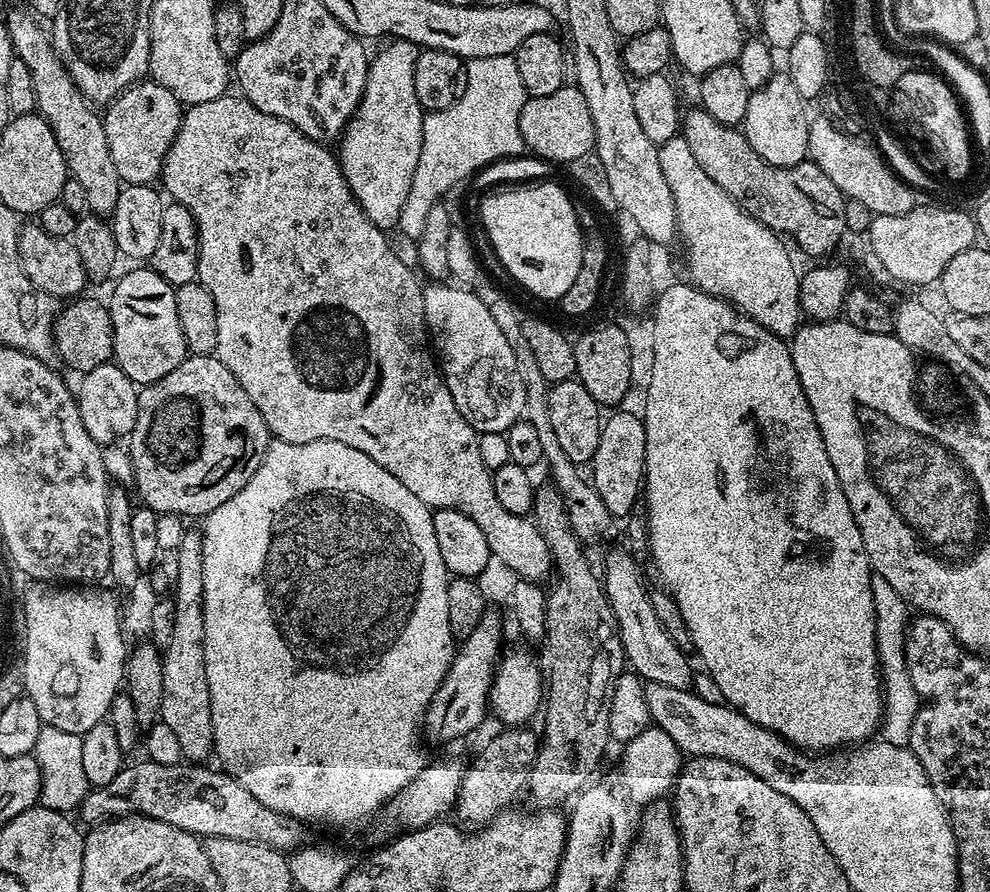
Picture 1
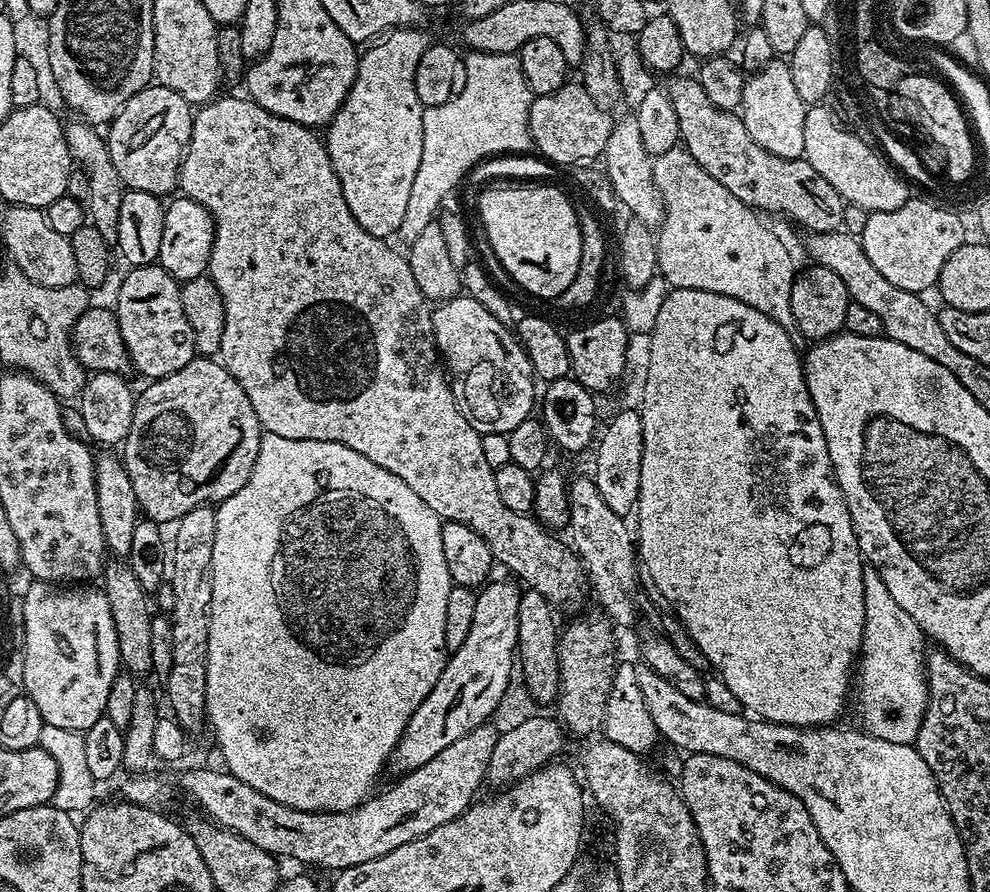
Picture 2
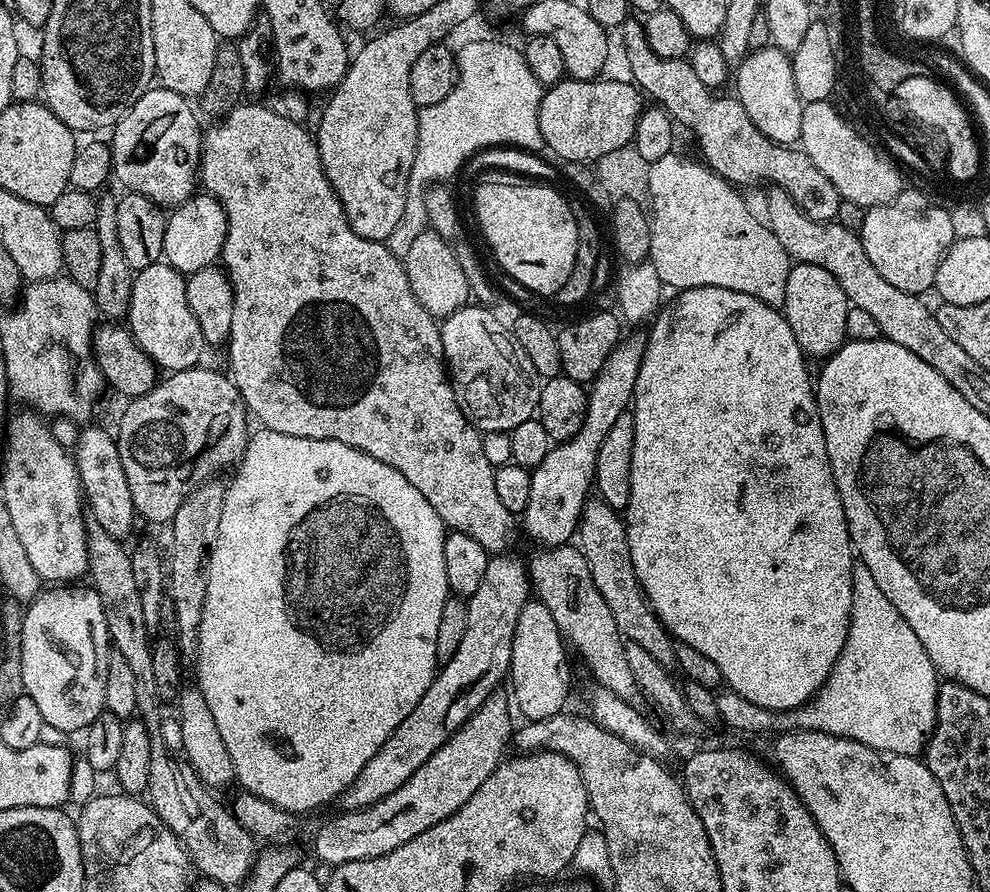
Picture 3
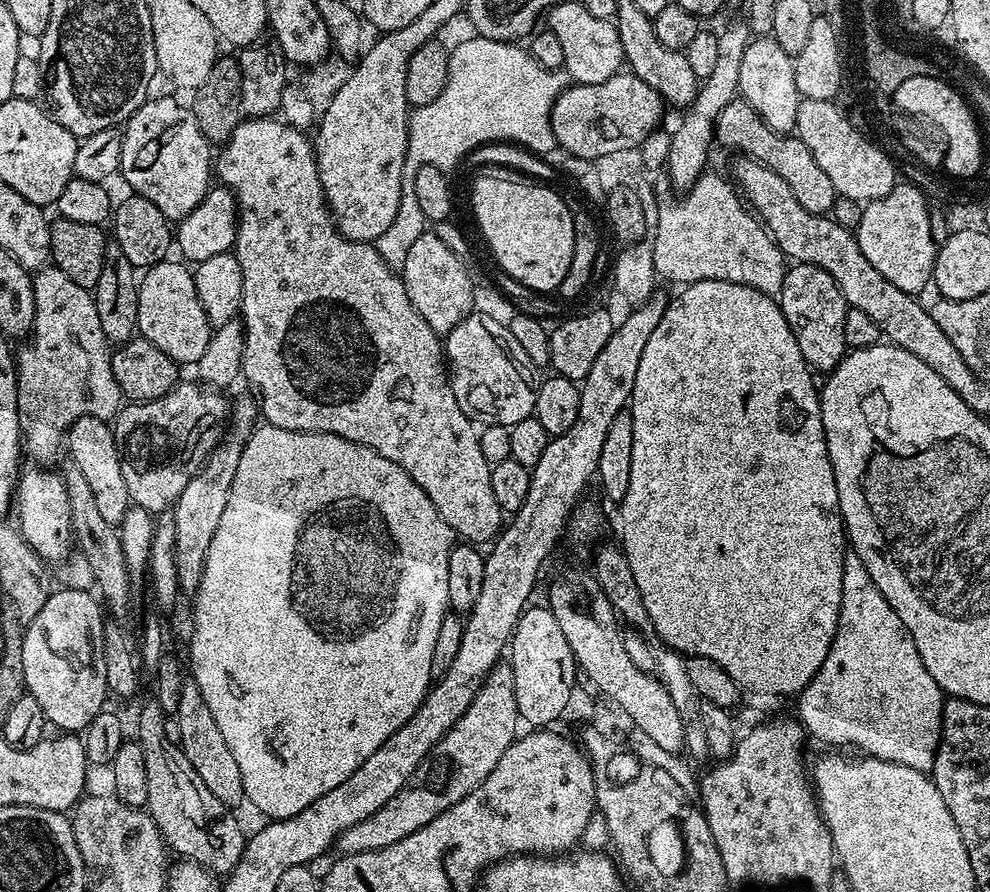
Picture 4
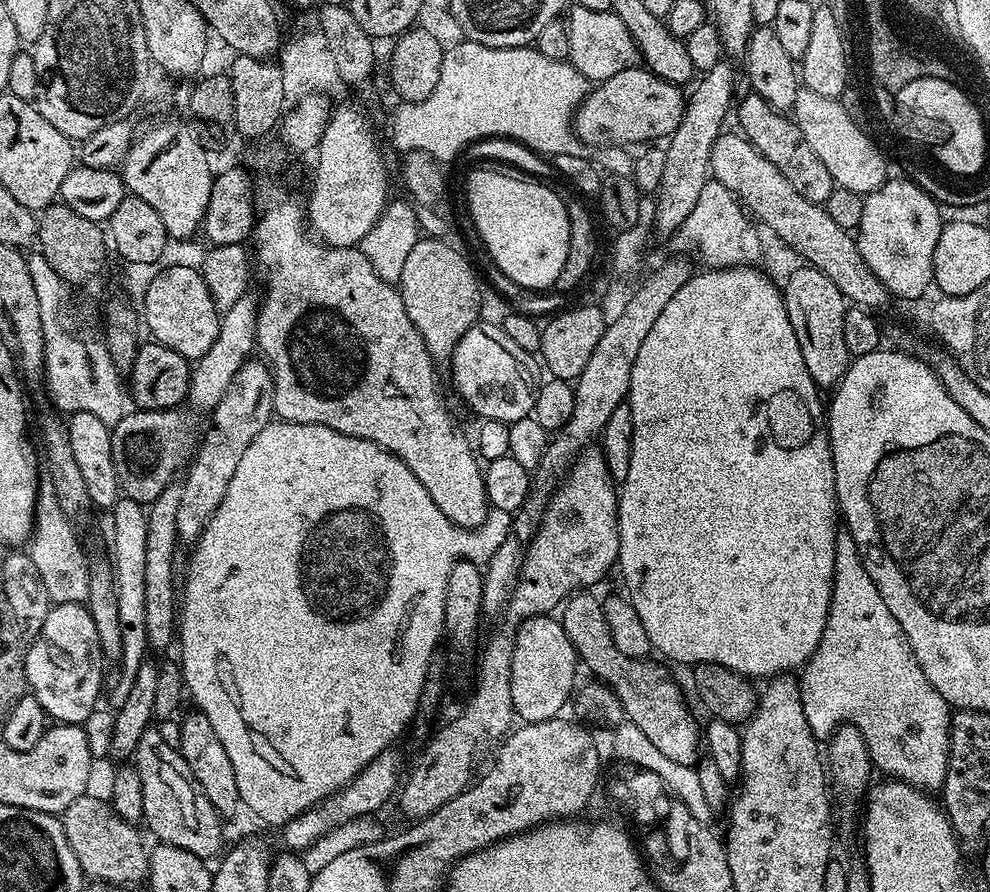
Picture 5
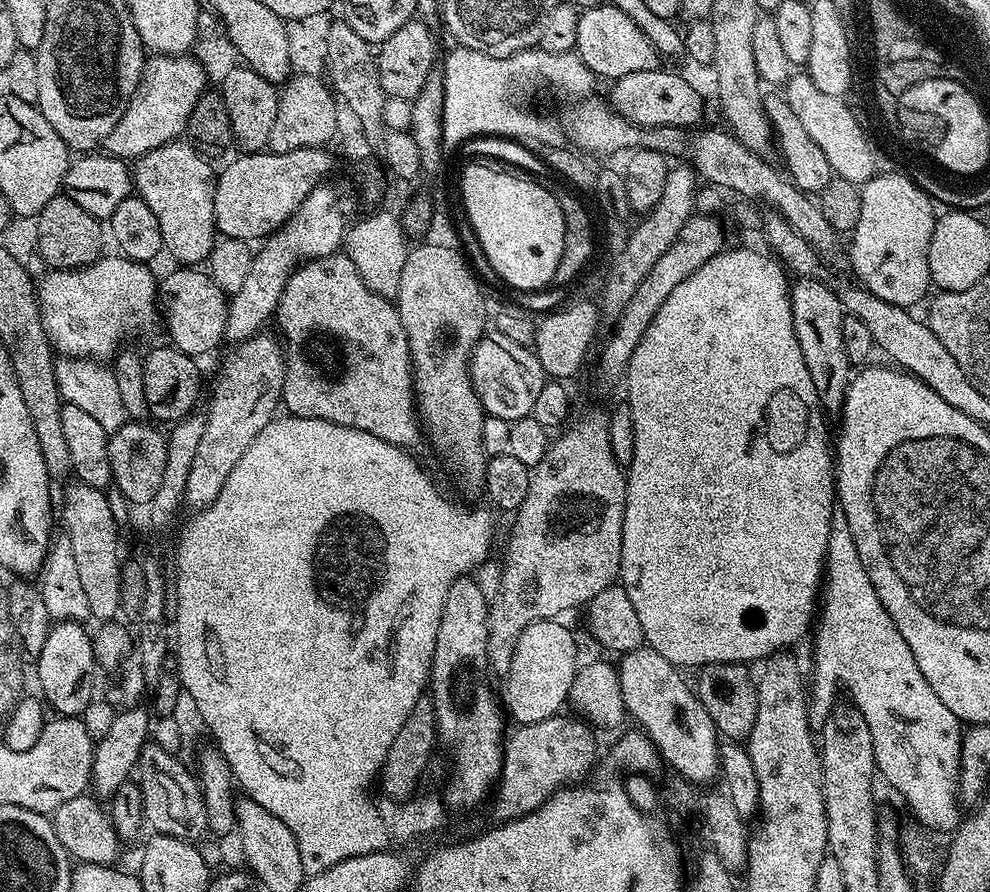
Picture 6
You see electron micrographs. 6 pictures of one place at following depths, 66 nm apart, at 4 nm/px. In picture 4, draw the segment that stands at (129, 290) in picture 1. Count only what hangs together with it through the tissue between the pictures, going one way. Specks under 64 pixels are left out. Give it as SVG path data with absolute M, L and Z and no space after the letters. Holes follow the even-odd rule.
M169 258L147 269L138 280L139 335L162 350L177 365L199 365L202 353L214 331L198 302L198 290L194 286L193 269L179 259Z

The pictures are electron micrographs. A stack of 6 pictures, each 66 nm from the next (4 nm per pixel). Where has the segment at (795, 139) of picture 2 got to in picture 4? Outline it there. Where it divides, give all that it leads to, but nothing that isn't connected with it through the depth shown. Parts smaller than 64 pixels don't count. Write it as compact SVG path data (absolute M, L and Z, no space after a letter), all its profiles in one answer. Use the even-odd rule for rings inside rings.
M773 36L749 39L742 54L742 67L738 70L739 95L757 112L764 122L776 132L791 133L798 122L798 106L801 94L798 82L794 82L794 58L778 46Z

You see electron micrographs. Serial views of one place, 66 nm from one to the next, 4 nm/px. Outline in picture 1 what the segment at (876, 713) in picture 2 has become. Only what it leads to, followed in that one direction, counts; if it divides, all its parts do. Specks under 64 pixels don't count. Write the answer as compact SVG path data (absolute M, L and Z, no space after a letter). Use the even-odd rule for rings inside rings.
M873 575L872 593L874 594L874 614L876 615L876 652L880 655L880 674L884 690L884 718L882 721L883 739L891 744L907 745L914 718L920 709L920 696L916 684L910 682L910 674L904 666L904 636L910 623L910 605L908 605L886 582L886 578Z

